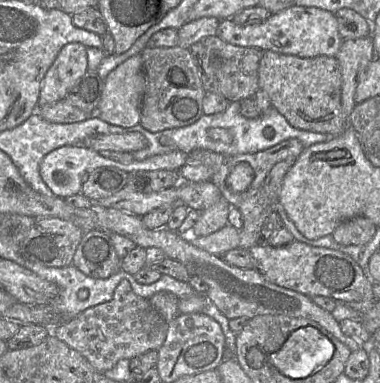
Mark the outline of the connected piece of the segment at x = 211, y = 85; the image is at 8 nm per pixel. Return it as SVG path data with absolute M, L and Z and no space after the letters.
M218 35L208 36L193 44L190 50L199 61L202 84L207 93L217 93L229 102L253 98L259 90L259 64L263 51L242 47L222 40Z

